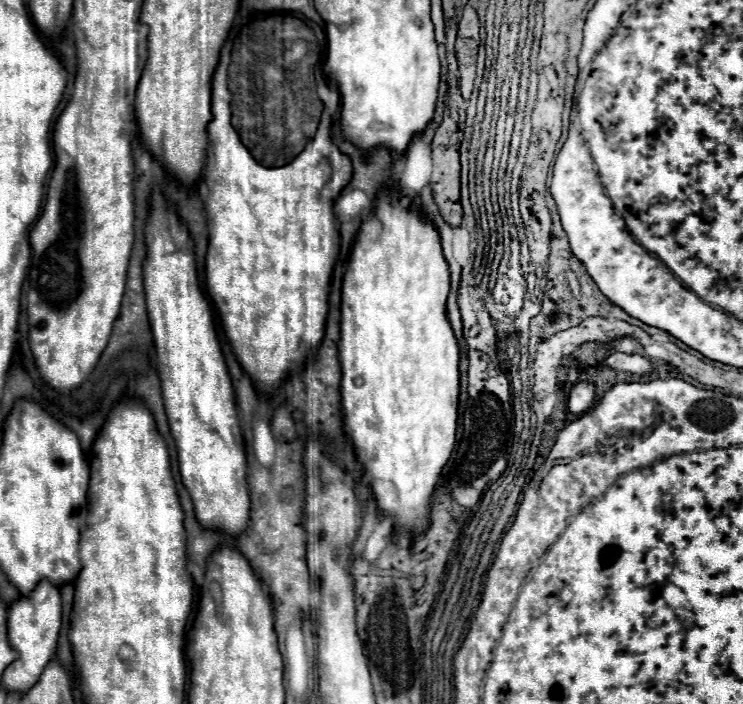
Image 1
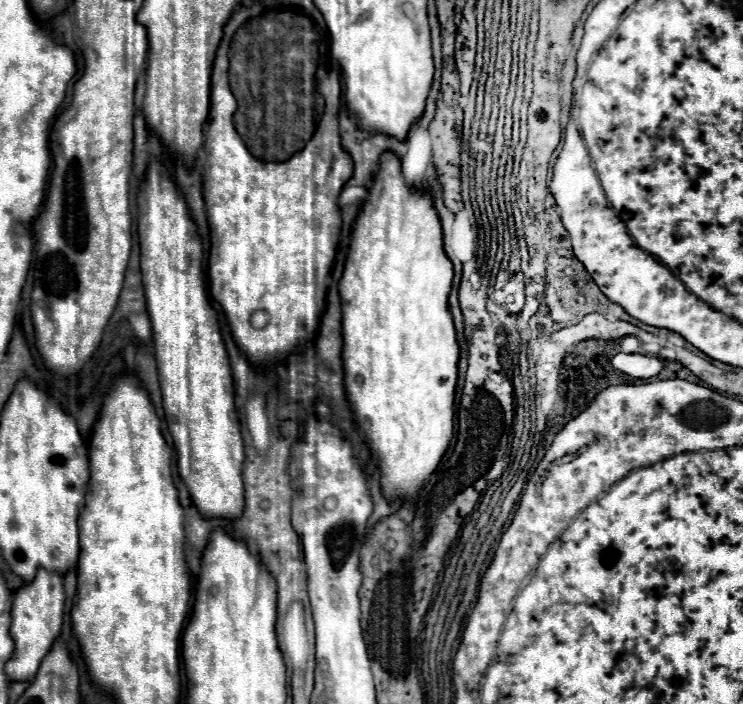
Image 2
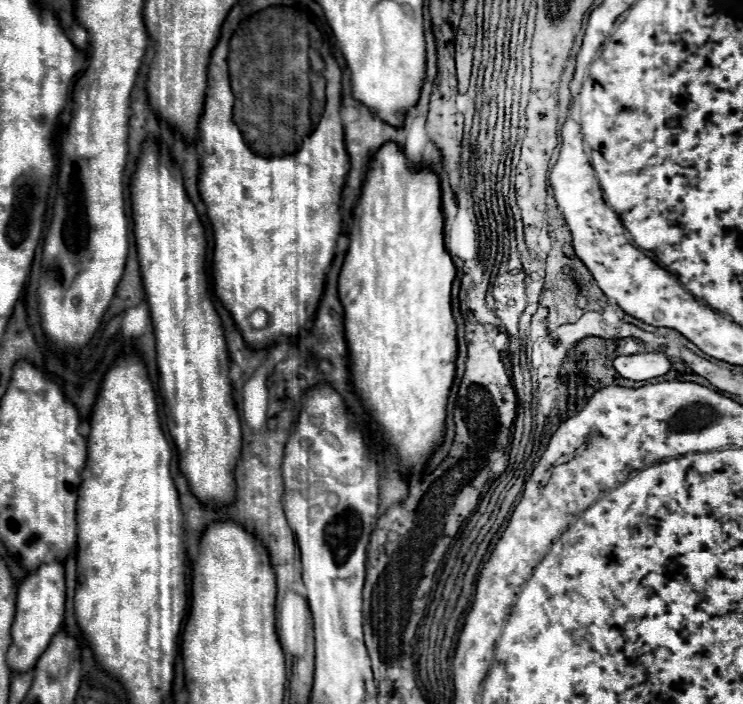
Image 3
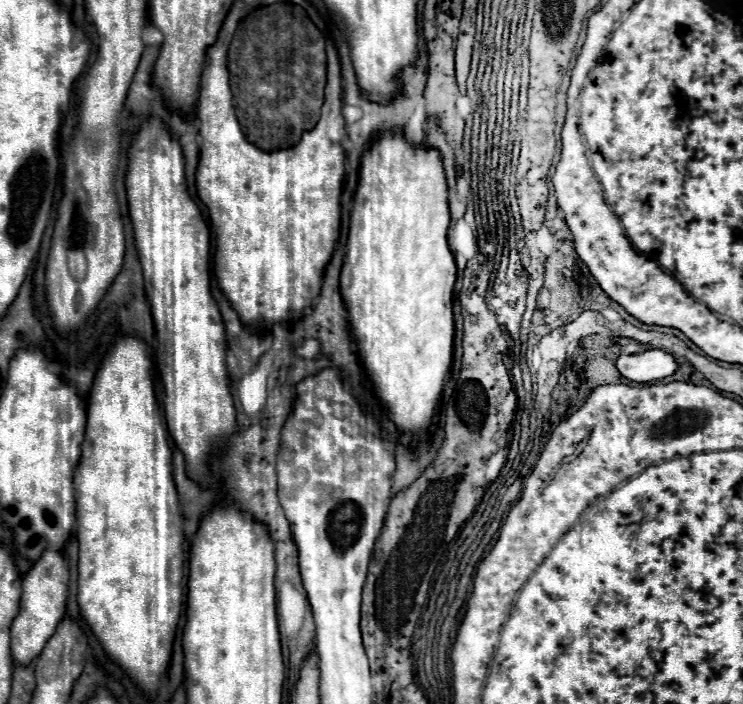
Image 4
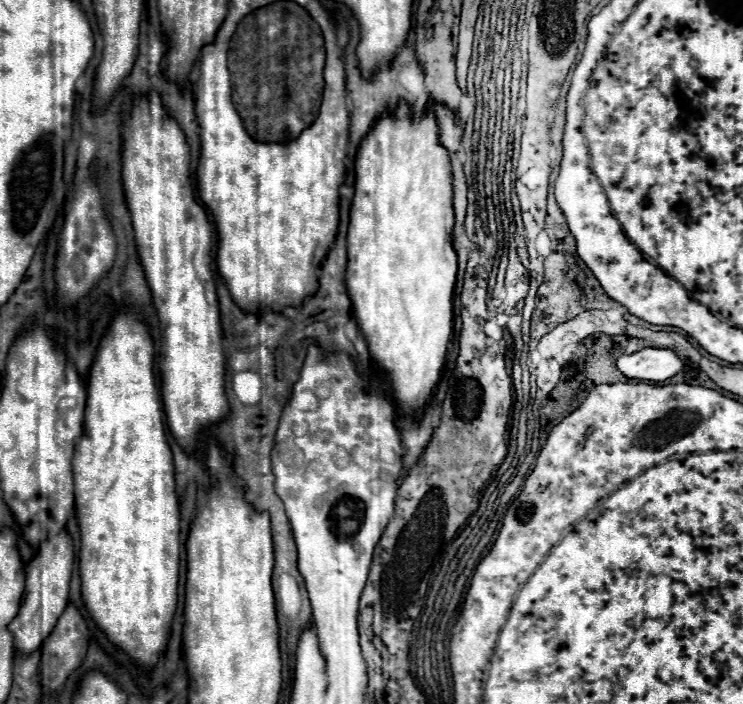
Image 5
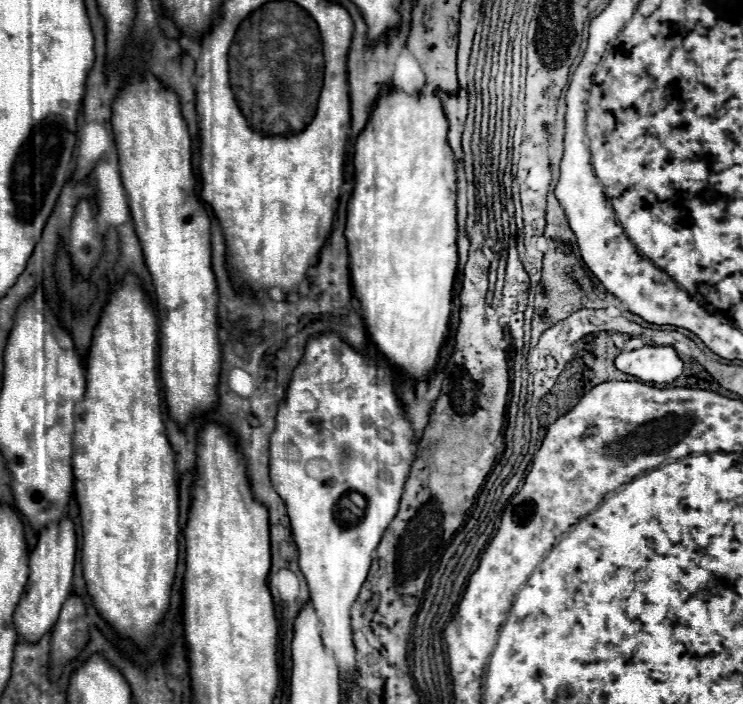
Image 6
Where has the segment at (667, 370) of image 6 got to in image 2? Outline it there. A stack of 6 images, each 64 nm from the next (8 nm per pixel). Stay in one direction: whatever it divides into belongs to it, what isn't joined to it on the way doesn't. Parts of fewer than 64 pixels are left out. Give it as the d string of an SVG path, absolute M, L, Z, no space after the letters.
M620 352L612 358L612 366L624 374L634 374L634 378L652 378L662 370L664 364L654 356Z

